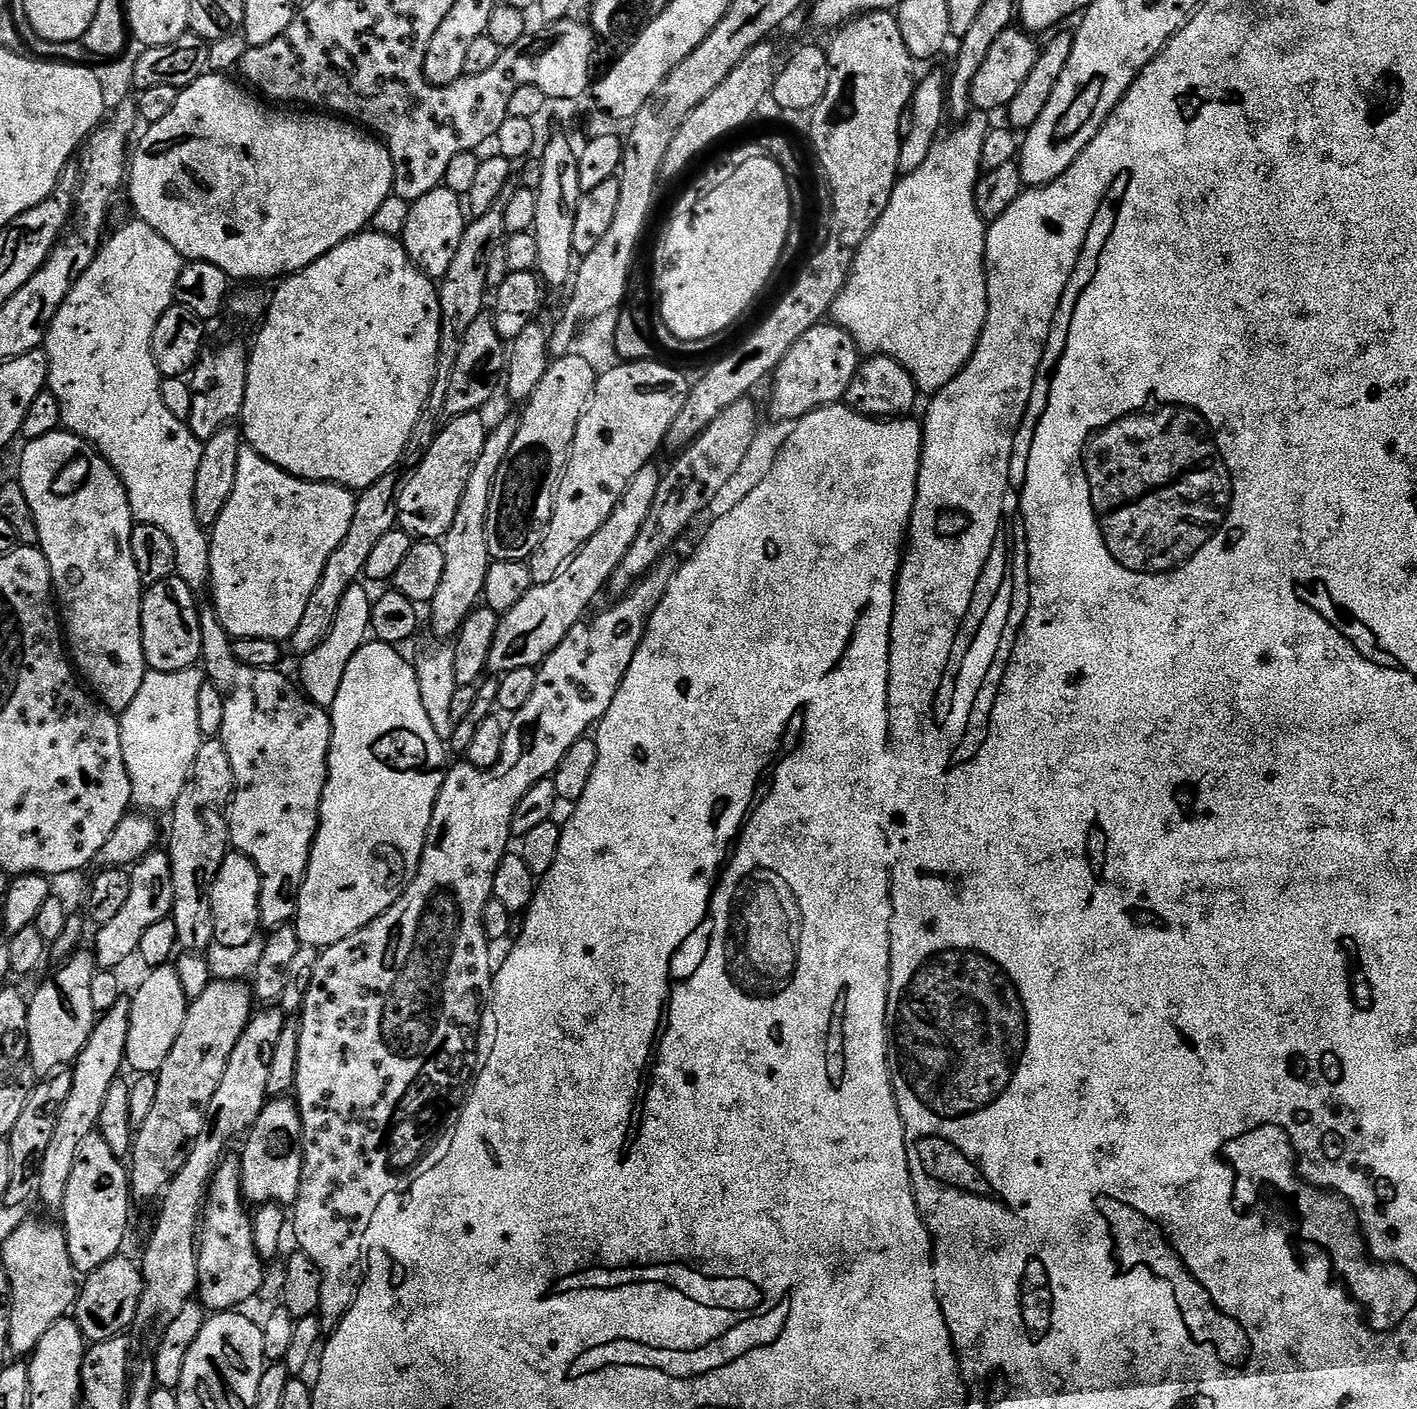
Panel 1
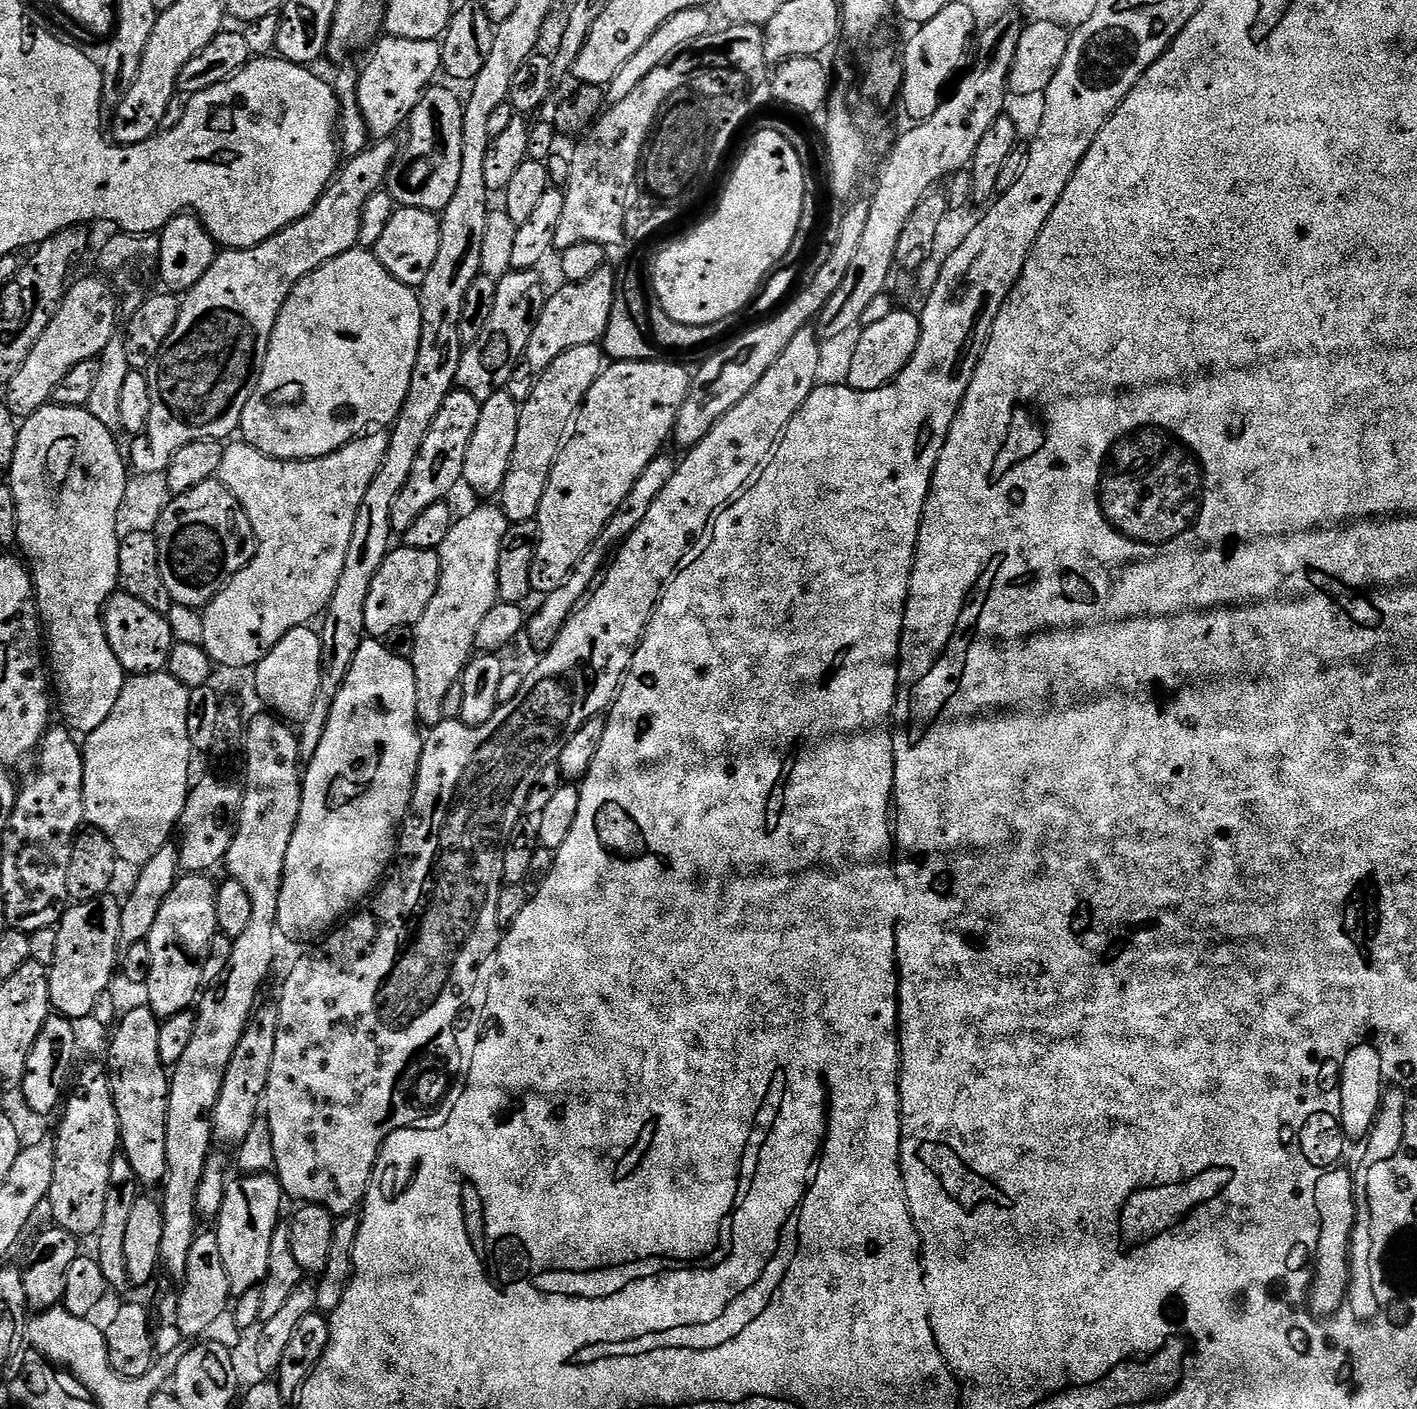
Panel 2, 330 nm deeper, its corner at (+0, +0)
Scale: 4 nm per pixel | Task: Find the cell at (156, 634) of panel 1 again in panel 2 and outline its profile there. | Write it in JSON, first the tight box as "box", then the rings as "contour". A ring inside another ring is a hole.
{"box":[103,590,174,676],"contour":[[[117,590],[104,605],[103,617],[108,641],[125,673],[145,676],[167,669],[174,641],[165,613],[150,610],[146,602],[138,602],[138,598],[126,594],[123,590]]]}

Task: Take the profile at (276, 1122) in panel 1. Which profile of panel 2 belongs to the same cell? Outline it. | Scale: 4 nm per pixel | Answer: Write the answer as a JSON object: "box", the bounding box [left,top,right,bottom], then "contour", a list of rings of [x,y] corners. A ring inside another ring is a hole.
{"box":[214,1175,286,1298],"contour":[[[241,1175],[239,1179],[225,1187],[222,1210],[214,1225],[218,1247],[222,1250],[222,1266],[226,1266],[232,1294],[236,1298],[251,1288],[263,1285],[268,1276],[270,1242],[281,1223],[280,1199],[286,1196],[275,1175]]]}

